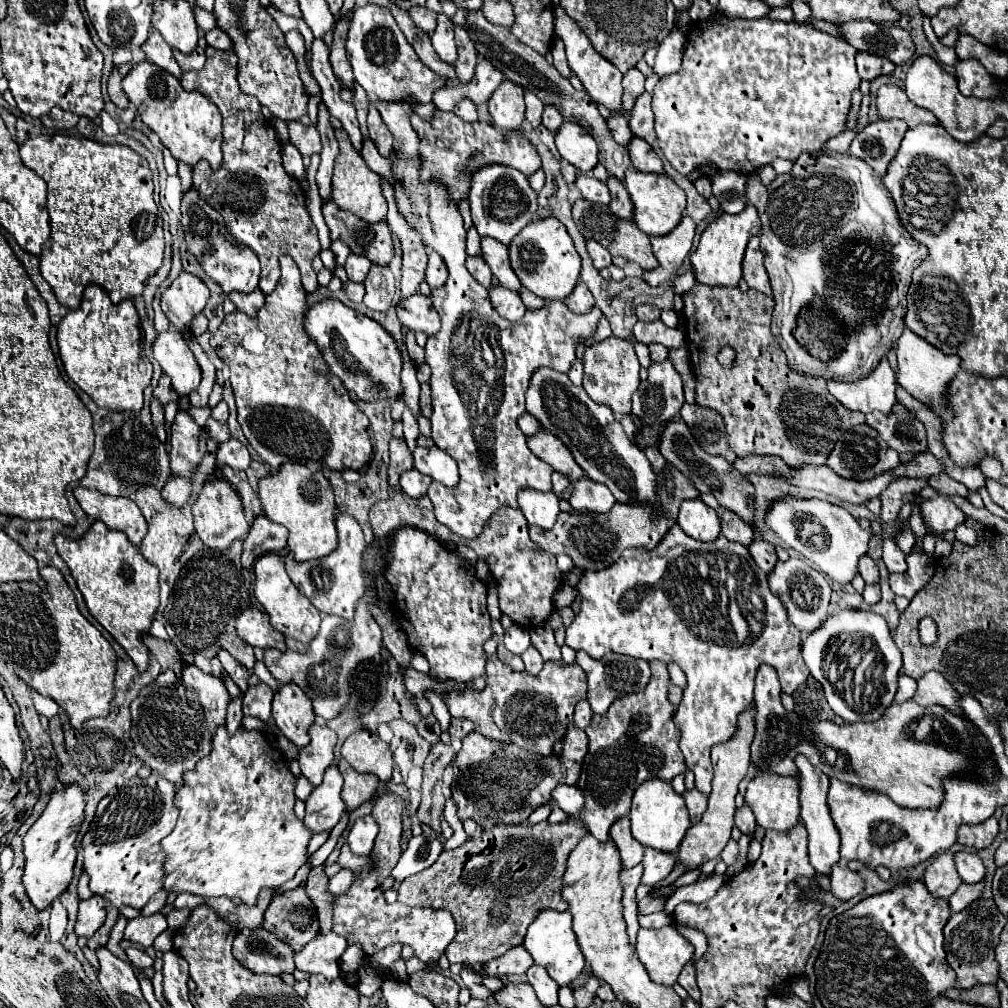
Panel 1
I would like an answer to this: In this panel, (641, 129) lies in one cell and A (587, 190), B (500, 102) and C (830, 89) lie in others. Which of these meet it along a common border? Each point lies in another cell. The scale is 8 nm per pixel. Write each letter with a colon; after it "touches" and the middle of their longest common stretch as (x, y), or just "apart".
A: apart
B: apart
C: touches (653, 120)

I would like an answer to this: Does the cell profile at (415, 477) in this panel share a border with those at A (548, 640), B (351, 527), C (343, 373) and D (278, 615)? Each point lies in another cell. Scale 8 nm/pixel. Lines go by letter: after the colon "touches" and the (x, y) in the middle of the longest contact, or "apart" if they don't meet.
A: apart
B: apart
C: apart
D: apart

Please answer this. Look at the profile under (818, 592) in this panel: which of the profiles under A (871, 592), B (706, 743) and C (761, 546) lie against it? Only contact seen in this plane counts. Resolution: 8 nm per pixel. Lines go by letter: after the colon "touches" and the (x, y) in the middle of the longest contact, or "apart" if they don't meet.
A: apart
B: touches (782, 606)
C: touches (774, 567)

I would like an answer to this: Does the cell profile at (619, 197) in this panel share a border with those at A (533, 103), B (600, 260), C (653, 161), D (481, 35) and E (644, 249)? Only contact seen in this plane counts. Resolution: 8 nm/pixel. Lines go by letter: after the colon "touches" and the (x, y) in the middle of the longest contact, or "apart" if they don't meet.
A: apart
B: apart
C: apart
D: touches (617, 178)
E: touches (616, 215)

